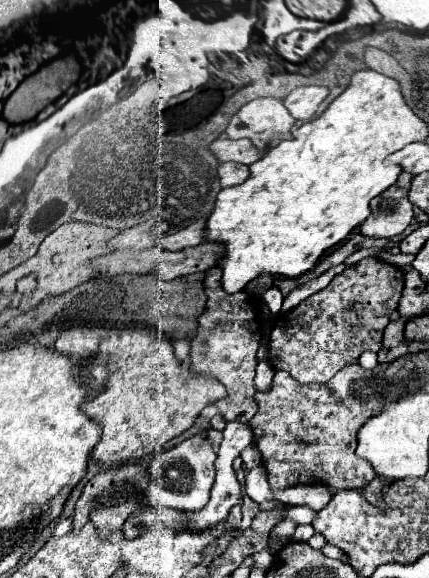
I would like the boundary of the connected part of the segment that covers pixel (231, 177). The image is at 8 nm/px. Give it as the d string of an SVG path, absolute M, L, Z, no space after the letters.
M226 162L218 166L218 176L220 176L220 184L222 188L230 188L236 184L242 184L250 174L250 168L244 164L236 164L236 162Z

